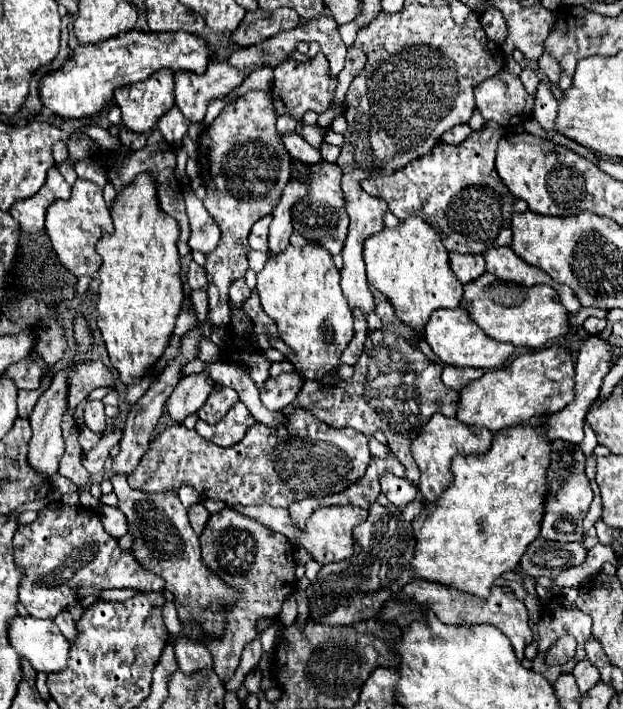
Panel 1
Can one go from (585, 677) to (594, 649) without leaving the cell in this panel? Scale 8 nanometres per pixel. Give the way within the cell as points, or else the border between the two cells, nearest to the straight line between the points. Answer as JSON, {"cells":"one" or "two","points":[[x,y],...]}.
{"cells":"two","points":[[586,659],[588,659],[591,663],[594,663],[595,667],[598,668],[599,675],[601,676],[601,681]]}

